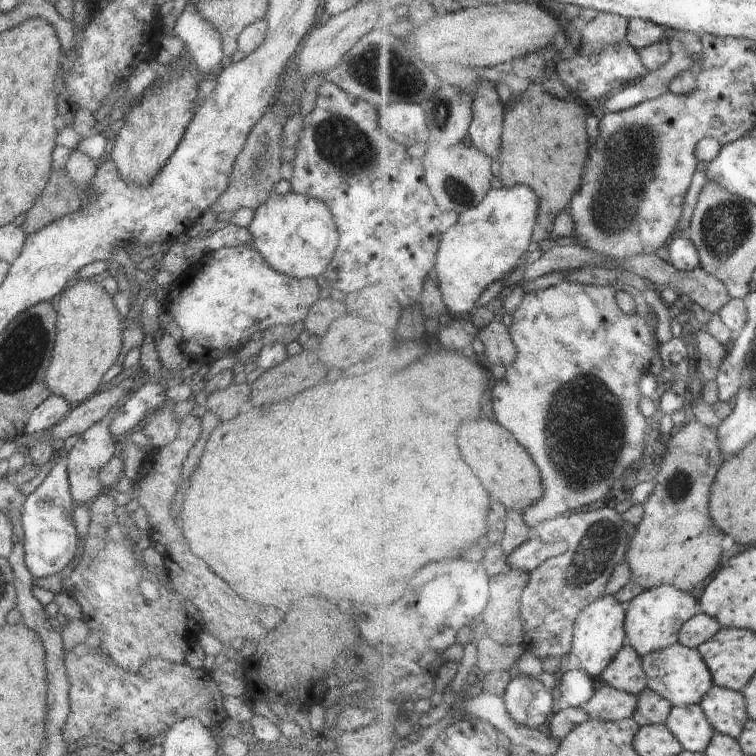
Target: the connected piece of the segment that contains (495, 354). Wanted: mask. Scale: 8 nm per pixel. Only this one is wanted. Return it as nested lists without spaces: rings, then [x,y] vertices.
[[[494,320],[488,328],[481,331],[480,337],[485,345],[484,358],[490,358],[494,362],[504,360],[504,362],[508,362],[507,368],[511,367],[518,359],[519,352],[516,342],[513,340],[511,328],[506,326],[502,320]]]

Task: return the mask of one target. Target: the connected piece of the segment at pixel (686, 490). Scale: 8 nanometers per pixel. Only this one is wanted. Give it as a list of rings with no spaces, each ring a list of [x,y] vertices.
[[[693,418],[683,427],[677,428],[666,442],[666,450],[660,454],[662,460],[657,474],[656,490],[648,498],[645,509],[645,517],[638,525],[637,533],[627,555],[630,570],[634,574],[633,580],[640,582],[645,591],[646,588],[656,588],[662,584],[676,584],[678,588],[694,590],[702,582],[706,582],[710,576],[716,574],[720,562],[722,562],[722,538],[726,536],[710,514],[710,488],[716,482],[716,476],[724,464],[724,452],[720,448],[718,428],[710,428],[706,424]]]

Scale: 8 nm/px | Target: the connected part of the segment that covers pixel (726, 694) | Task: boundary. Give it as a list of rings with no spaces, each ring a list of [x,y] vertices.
[[[715,685],[701,703],[716,732],[728,734],[740,740],[751,719],[746,696]]]

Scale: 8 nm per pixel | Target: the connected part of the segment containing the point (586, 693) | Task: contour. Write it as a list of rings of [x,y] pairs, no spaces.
[[[579,669],[568,671],[560,683],[563,703],[570,707],[582,707],[592,700],[601,681]]]

